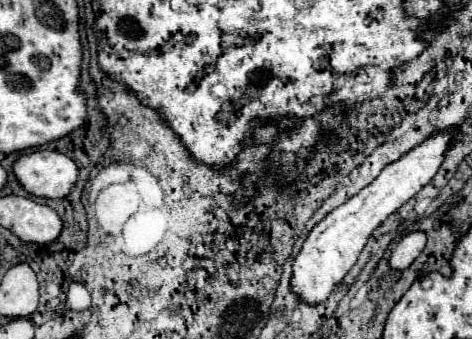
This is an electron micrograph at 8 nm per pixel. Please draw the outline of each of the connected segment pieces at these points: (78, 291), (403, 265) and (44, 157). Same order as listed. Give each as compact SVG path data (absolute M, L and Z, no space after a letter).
M71 283L69 291L67 291L67 307L73 311L91 309L91 295L81 283Z
M419 231L409 233L407 237L403 237L397 243L397 247L395 247L393 255L391 255L391 267L393 269L407 269L417 259L419 251L423 251L425 241L427 241L427 237L423 233L419 233Z
M33 151L13 163L17 181L35 197L63 199L77 183L79 171L73 159L59 151Z

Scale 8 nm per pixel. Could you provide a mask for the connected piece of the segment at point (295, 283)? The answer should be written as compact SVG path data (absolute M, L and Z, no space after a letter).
M445 129L411 149L407 155L387 165L373 183L369 183L359 195L351 197L347 203L333 209L325 219L321 219L307 235L299 255L293 261L291 291L307 305L323 303L333 289L341 283L347 271L355 265L359 253L363 251L367 237L377 229L391 213L395 213L403 203L407 203L423 185L427 185L439 171L443 153L447 151L455 129Z

